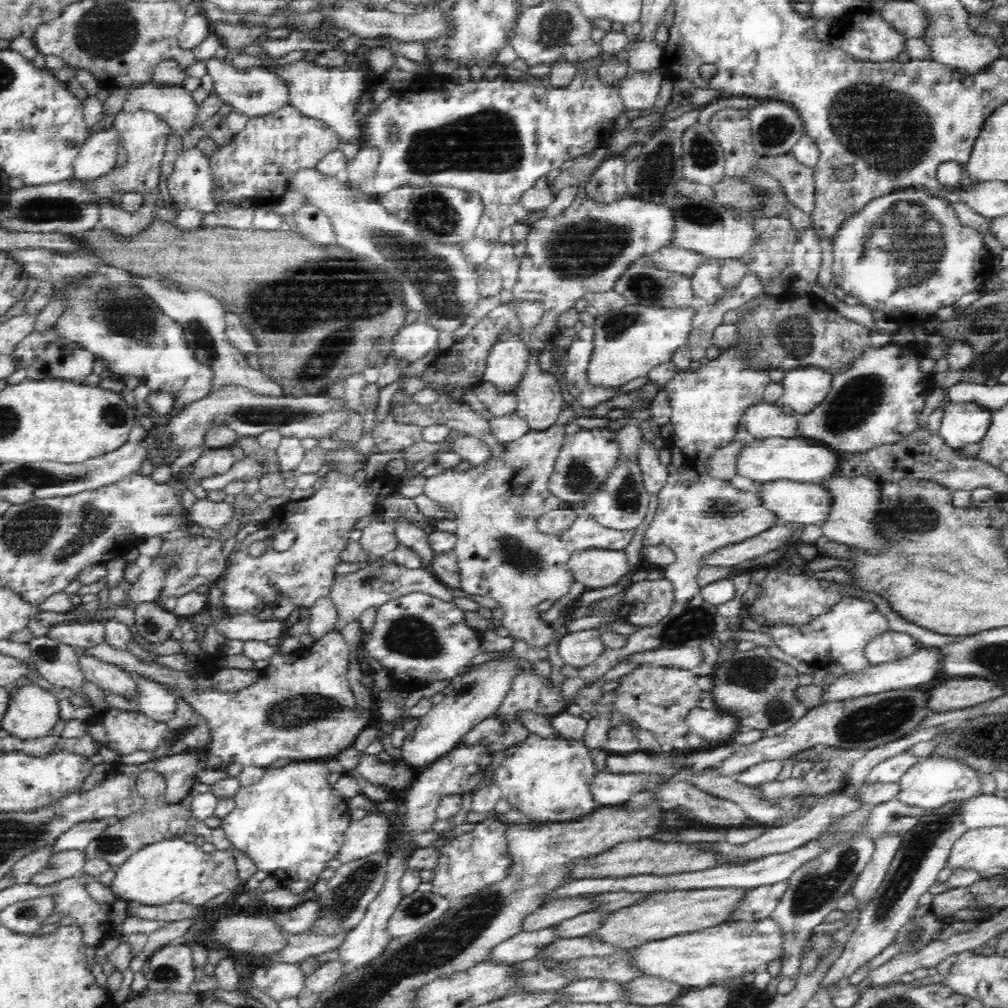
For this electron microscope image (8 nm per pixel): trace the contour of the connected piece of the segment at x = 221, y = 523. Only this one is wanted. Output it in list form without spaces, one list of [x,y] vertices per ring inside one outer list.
[[[201,495],[193,504],[190,520],[198,526],[217,530],[220,533],[232,524],[232,516],[234,516],[232,505],[224,501],[212,503]]]

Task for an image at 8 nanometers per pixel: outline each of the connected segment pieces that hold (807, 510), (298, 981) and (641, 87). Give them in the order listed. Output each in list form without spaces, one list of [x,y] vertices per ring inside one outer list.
[[[786,480],[762,485],[764,504],[785,522],[823,526],[830,520],[835,496],[822,483],[796,483]]]
[[[271,962],[253,972],[254,982],[276,1000],[295,997],[305,985],[306,973],[300,964]]]
[[[657,68],[644,74],[636,74],[622,81],[621,95],[629,110],[652,108],[658,100],[658,92],[664,77]]]

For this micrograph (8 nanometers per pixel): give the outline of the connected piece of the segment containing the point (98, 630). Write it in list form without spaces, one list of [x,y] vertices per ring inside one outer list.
[[[86,620],[55,625],[49,628],[47,635],[65,645],[94,646],[105,640],[105,630],[103,620]]]

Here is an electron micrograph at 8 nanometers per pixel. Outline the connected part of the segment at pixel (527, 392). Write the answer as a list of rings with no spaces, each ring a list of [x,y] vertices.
[[[530,364],[527,368],[521,389],[518,392],[517,411],[531,430],[545,430],[558,422],[563,410],[561,390],[557,379],[538,368],[538,364]]]

